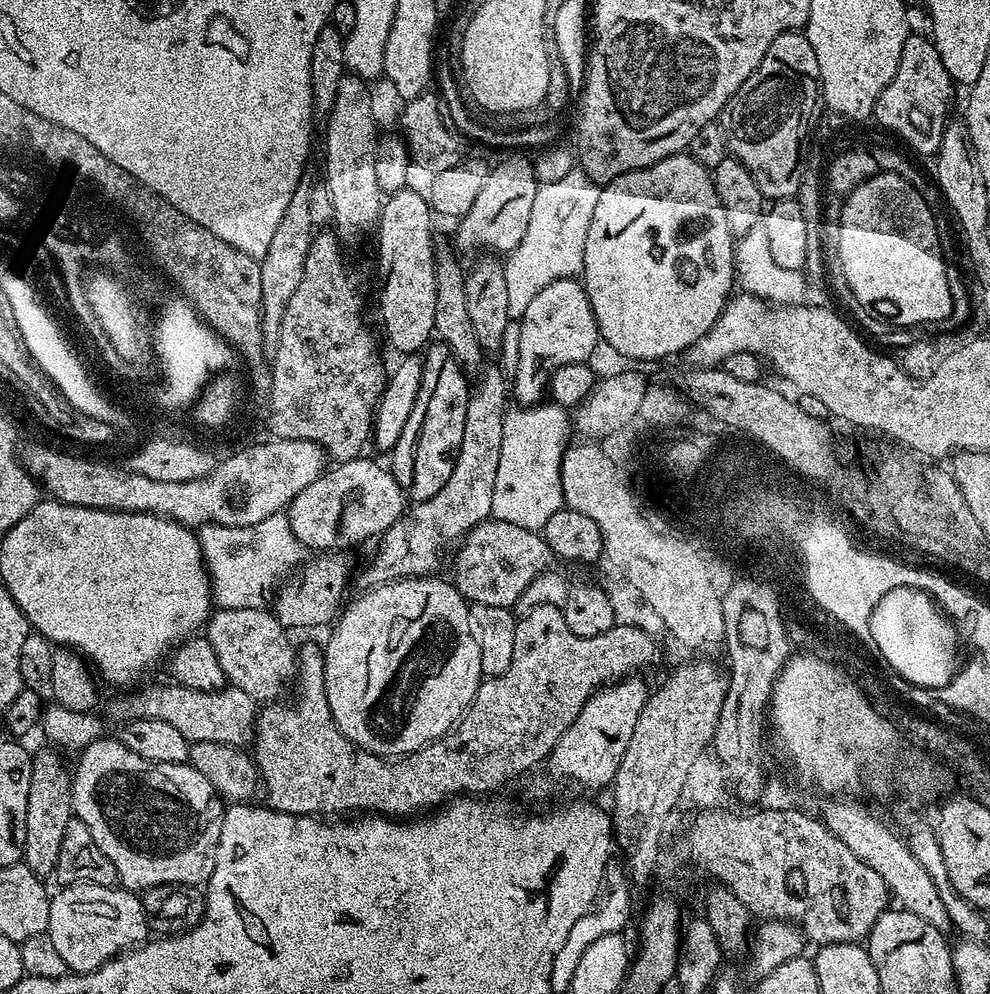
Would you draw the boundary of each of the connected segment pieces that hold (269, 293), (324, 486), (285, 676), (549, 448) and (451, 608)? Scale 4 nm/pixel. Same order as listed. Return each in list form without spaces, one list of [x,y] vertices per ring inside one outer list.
[[[306,170],[300,176],[299,184],[291,195],[290,203],[274,230],[274,235],[268,243],[267,250],[261,255],[260,265],[256,268],[256,276],[262,276],[262,302],[256,314],[256,323],[260,331],[260,344],[266,352],[271,351],[280,336],[282,315],[285,314],[286,304],[291,295],[302,282],[306,266],[306,256],[309,253],[310,242],[316,225],[311,221],[310,195],[316,178],[311,171]]]
[[[367,456],[341,461],[332,467],[296,495],[286,510],[294,536],[312,552],[344,550],[340,548],[379,537],[404,514],[408,504],[394,473]]]
[[[267,607],[262,608],[221,608],[213,611],[206,621],[206,635],[214,654],[218,654],[218,666],[222,666],[224,679],[233,688],[246,690],[257,702],[272,702],[283,690],[284,684],[291,685],[296,675],[298,652],[288,641],[289,633],[280,620]]]
[[[541,402],[531,406],[516,406],[504,415],[502,426],[502,458],[498,458],[498,474],[494,482],[491,519],[514,522],[531,532],[540,532],[550,514],[565,507],[564,491],[560,481],[564,467],[564,454],[570,447],[570,412],[559,402]]]
[[[411,576],[409,580],[395,580],[361,591],[361,596],[339,613],[331,629],[332,637],[323,645],[330,714],[334,714],[338,730],[350,742],[376,756],[403,758],[451,732],[470,706],[484,676],[482,654],[468,613],[469,601],[455,584],[436,579],[440,578]]]

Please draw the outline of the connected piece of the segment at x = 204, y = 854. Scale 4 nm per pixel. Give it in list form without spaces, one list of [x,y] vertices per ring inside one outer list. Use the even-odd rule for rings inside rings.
[[[108,739],[90,742],[78,753],[80,761],[76,768],[74,764],[72,777],[72,810],[75,819],[86,822],[86,830],[90,830],[102,854],[114,862],[117,881],[127,891],[137,894],[163,884],[207,885],[210,874],[214,874],[225,801],[191,764],[148,761],[127,749],[118,739]]]

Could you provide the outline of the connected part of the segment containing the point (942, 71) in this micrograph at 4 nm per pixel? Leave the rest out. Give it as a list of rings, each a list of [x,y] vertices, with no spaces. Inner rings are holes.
[[[910,34],[906,38],[906,46],[902,46],[902,58],[898,58],[894,78],[890,78],[886,90],[882,90],[876,100],[874,120],[886,131],[901,136],[918,155],[935,157],[940,149],[942,134],[953,115],[952,88],[954,82],[946,66],[942,66],[936,45],[927,35]]]

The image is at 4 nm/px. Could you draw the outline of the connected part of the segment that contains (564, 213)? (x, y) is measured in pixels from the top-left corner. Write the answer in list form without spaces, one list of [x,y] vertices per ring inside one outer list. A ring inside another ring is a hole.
[[[579,170],[566,174],[566,178],[558,178],[558,182],[537,187],[526,235],[503,261],[507,309],[512,322],[526,314],[526,306],[530,306],[532,299],[546,290],[550,282],[575,280],[583,273],[586,234],[590,230],[590,218],[594,218],[594,206],[598,206],[600,190],[601,185]]]

